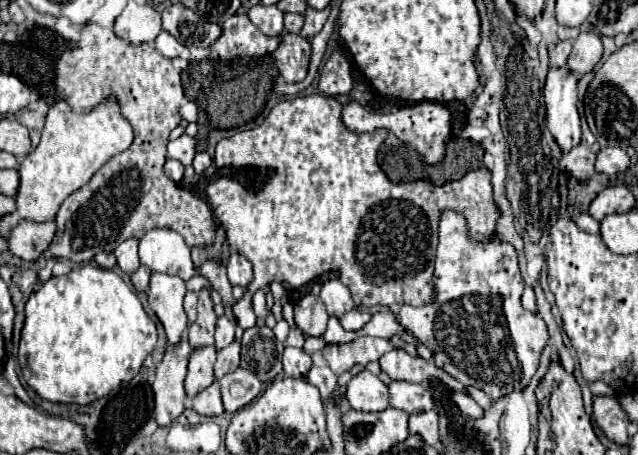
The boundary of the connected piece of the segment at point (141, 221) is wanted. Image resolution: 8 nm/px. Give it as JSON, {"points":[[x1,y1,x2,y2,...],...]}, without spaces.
{"points":[[88,23,82,29,80,41,72,49,64,51,56,65,56,93,76,113,88,113,92,111,92,107,104,103,108,97,114,97,120,105,120,113,134,129,134,143,124,153,114,155,100,171,94,173,94,177,84,187,74,191,62,203,56,215,56,235,48,251,44,251,46,259,64,257,74,263,92,261,100,251,114,251,124,239,128,237,140,239,146,231,156,227,168,227,178,231,184,237,188,247,202,247,202,245,214,243,216,223,208,203,196,197,192,191,176,187,176,183,164,175,168,135,182,121,182,117,178,115,178,109,184,101,180,75,170,65,170,59,160,55,150,43,140,43,140,45,124,43,124,39,120,39,114,33,114,29]]}

